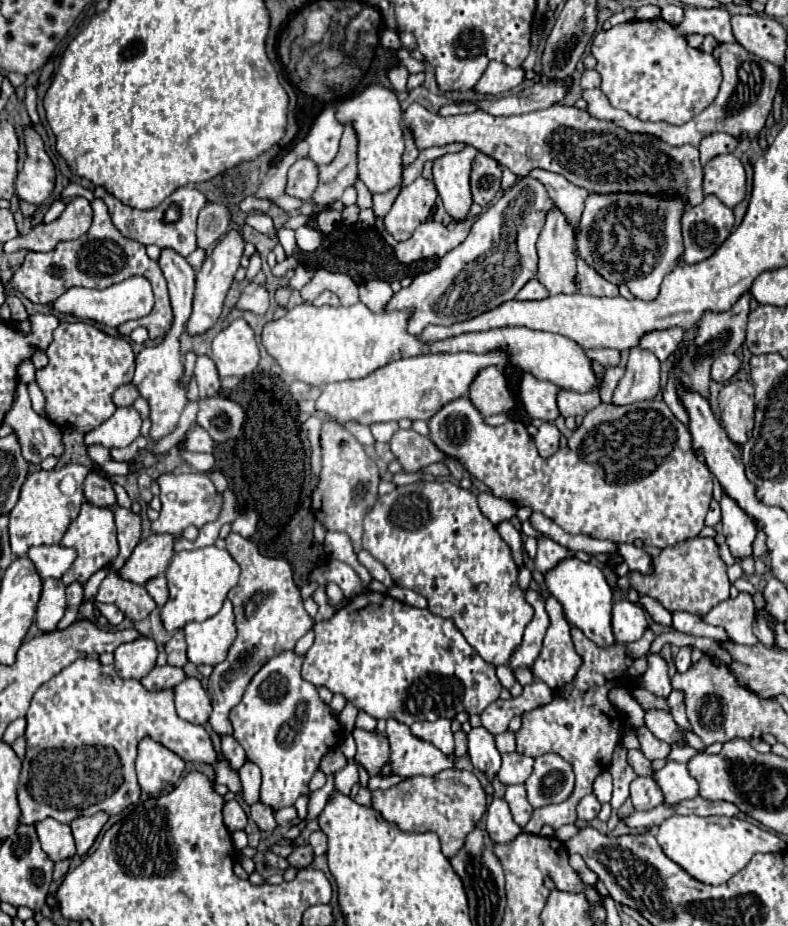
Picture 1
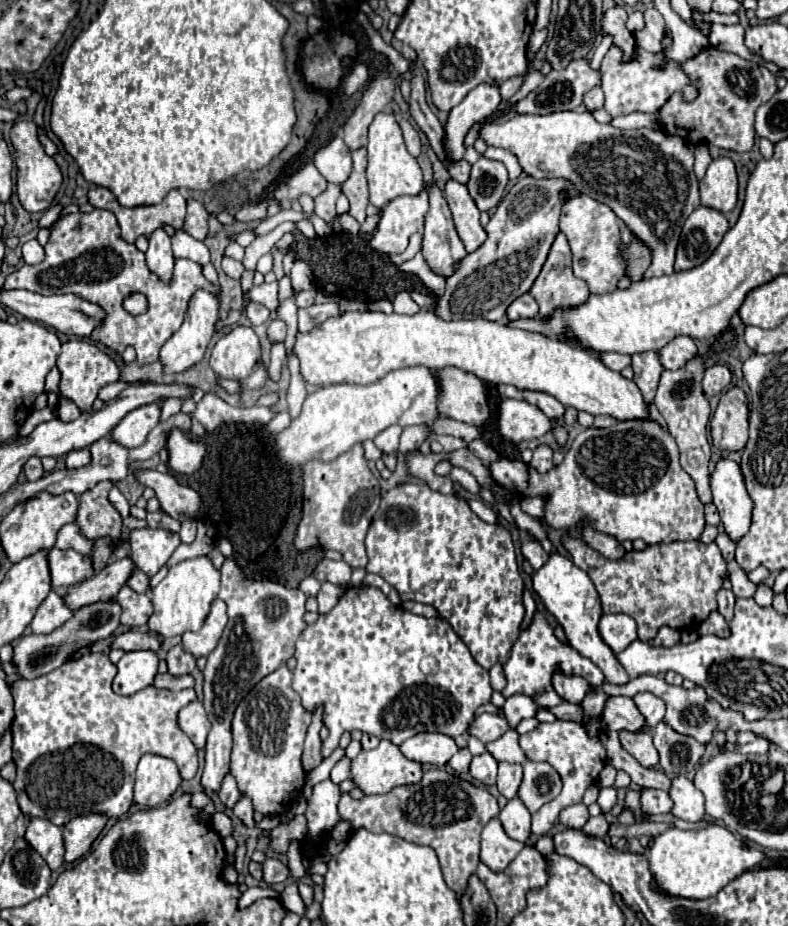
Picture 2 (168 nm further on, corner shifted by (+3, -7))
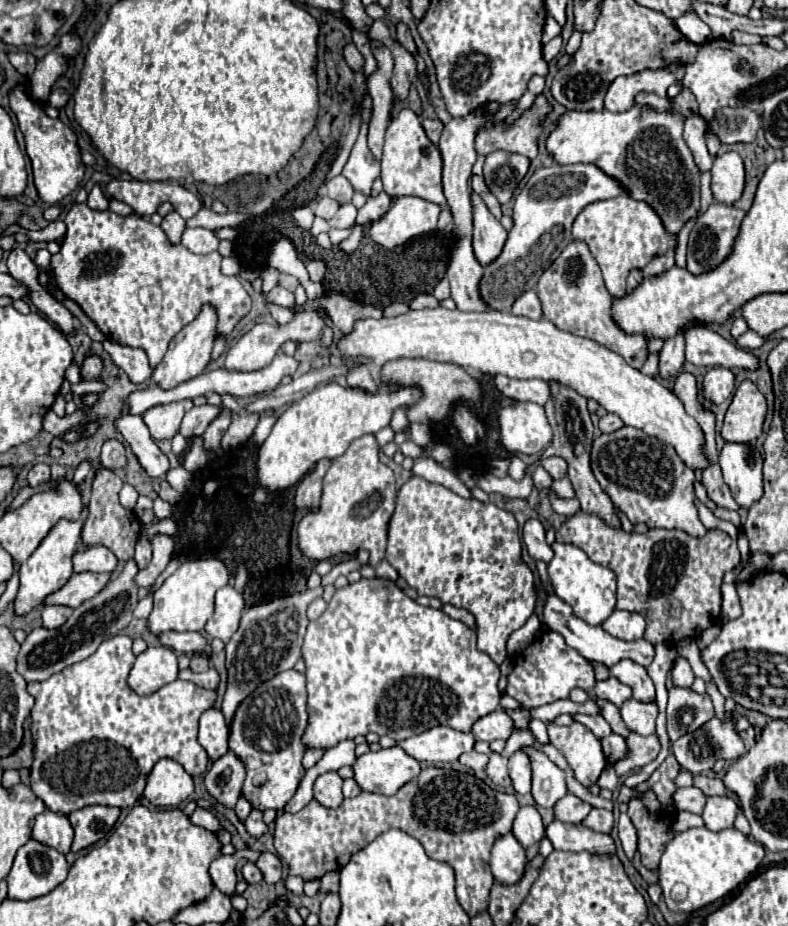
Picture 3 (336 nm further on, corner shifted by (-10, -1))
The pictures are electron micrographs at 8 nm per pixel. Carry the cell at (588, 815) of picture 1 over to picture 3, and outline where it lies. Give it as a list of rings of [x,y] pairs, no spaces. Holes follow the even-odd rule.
[[[567,792],[557,804],[555,804],[555,816],[561,822],[583,822],[587,818],[587,814],[591,812],[591,804],[579,800],[577,796],[573,796],[571,792]]]

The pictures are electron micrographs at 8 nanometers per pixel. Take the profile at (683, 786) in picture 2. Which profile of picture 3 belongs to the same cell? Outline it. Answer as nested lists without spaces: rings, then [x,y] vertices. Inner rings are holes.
[[[707,796],[701,816],[705,820],[705,826],[709,830],[717,832],[717,830],[733,826],[735,814],[737,814],[737,804],[731,798],[727,798],[727,796]]]

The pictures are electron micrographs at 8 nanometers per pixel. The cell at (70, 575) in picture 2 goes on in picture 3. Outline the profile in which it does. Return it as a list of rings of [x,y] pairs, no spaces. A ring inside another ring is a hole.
[[[81,546],[73,554],[73,570],[79,572],[113,572],[117,558],[105,546]]]

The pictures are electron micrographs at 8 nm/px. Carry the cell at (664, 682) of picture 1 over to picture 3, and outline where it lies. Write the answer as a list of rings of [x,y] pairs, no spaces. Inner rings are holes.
[[[631,700],[621,706],[621,716],[623,716],[625,724],[629,726],[629,730],[647,736],[647,734],[655,732],[655,720],[659,716],[659,708],[657,708],[655,700],[651,700],[651,702]]]

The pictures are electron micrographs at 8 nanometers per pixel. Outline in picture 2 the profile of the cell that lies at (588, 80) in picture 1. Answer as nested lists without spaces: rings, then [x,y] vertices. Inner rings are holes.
[[[594,86],[586,96],[584,96],[584,106],[588,110],[598,110],[604,106],[604,92],[600,86]]]

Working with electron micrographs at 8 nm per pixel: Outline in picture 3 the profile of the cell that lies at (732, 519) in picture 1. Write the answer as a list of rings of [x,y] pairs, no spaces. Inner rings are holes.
[[[725,444],[719,452],[723,480],[731,488],[735,502],[751,510],[763,496],[763,458],[751,444]]]

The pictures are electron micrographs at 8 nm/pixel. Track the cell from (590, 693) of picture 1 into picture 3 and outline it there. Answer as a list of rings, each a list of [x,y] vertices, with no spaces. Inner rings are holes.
[[[579,722],[569,726],[547,726],[549,742],[567,758],[575,780],[581,782],[585,788],[593,786],[607,766],[607,758],[601,750],[599,738]]]

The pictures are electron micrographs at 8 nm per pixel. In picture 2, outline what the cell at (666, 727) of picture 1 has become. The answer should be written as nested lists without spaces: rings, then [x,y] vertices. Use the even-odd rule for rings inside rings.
[[[608,696],[602,712],[602,726],[606,730],[638,732],[644,726],[644,716],[638,712],[632,698]]]

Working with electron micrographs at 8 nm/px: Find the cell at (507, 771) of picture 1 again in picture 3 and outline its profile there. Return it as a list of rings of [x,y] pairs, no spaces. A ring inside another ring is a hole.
[[[515,752],[509,758],[509,774],[517,794],[531,792],[531,762],[525,752]]]

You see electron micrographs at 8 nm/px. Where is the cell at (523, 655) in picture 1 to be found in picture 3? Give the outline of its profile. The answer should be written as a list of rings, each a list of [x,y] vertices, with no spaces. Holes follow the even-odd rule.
[[[545,630],[535,642],[523,650],[513,662],[513,672],[509,674],[509,684],[505,694],[513,696],[525,708],[537,708],[543,704],[551,704],[569,696],[569,690],[579,686],[585,692],[593,690],[595,684],[595,670],[593,664],[587,662],[577,650],[563,642],[563,636],[553,630]]]

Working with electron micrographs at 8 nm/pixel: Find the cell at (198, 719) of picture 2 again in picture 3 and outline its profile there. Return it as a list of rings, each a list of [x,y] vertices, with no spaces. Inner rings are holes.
[[[209,708],[199,718],[199,744],[205,748],[211,760],[217,760],[227,752],[229,730],[221,710]]]

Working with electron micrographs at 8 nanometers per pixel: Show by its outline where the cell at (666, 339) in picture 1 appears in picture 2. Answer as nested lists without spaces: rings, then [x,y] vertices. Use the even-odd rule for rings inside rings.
[[[678,336],[678,338],[674,338],[670,344],[666,344],[658,354],[660,354],[660,362],[664,364],[664,368],[668,368],[668,370],[678,370],[678,368],[682,368],[688,360],[694,360],[700,352],[698,352],[698,346],[694,344],[692,338],[688,338],[688,336]]]

